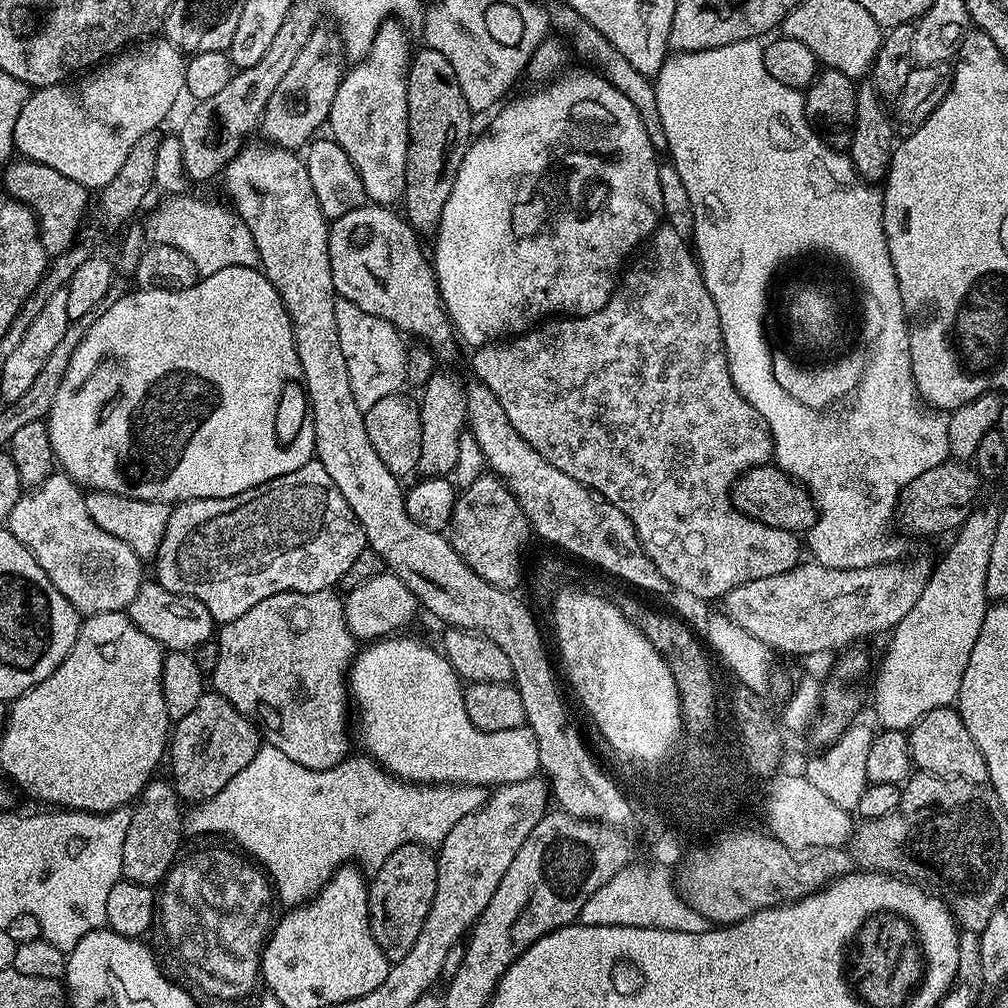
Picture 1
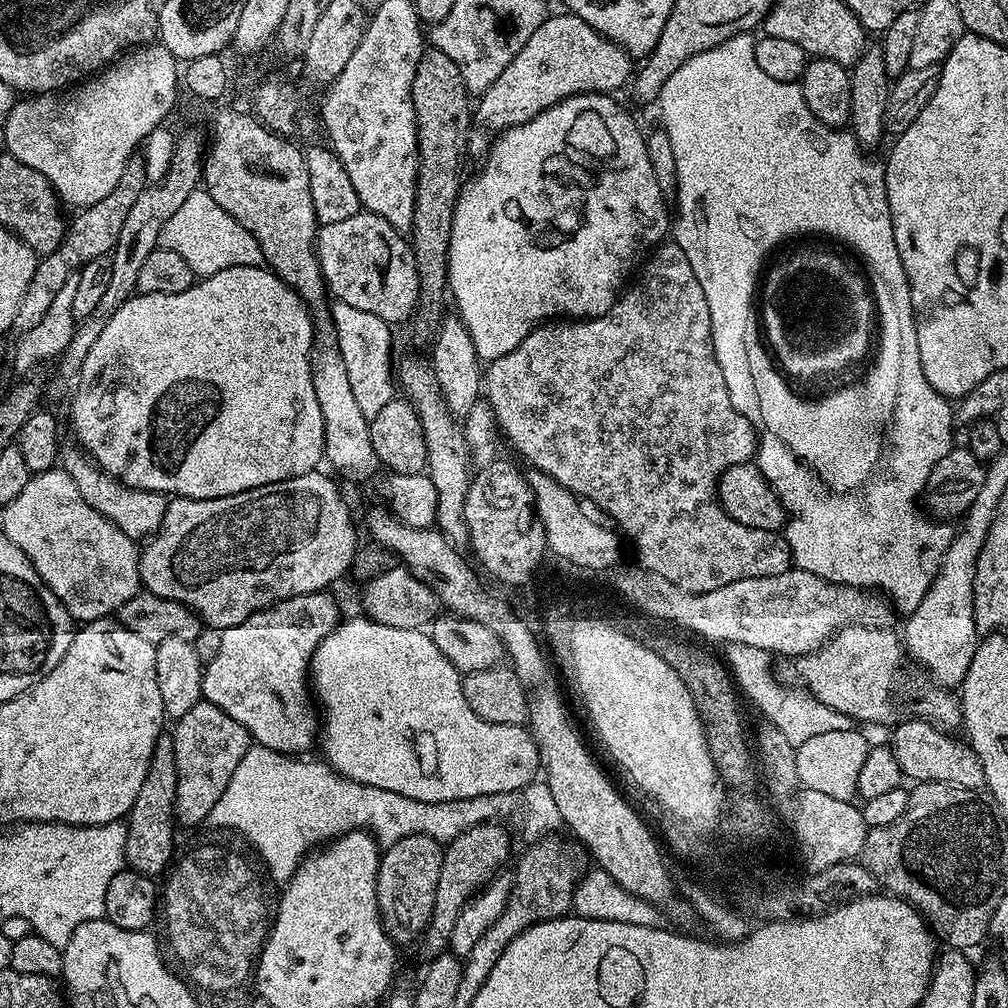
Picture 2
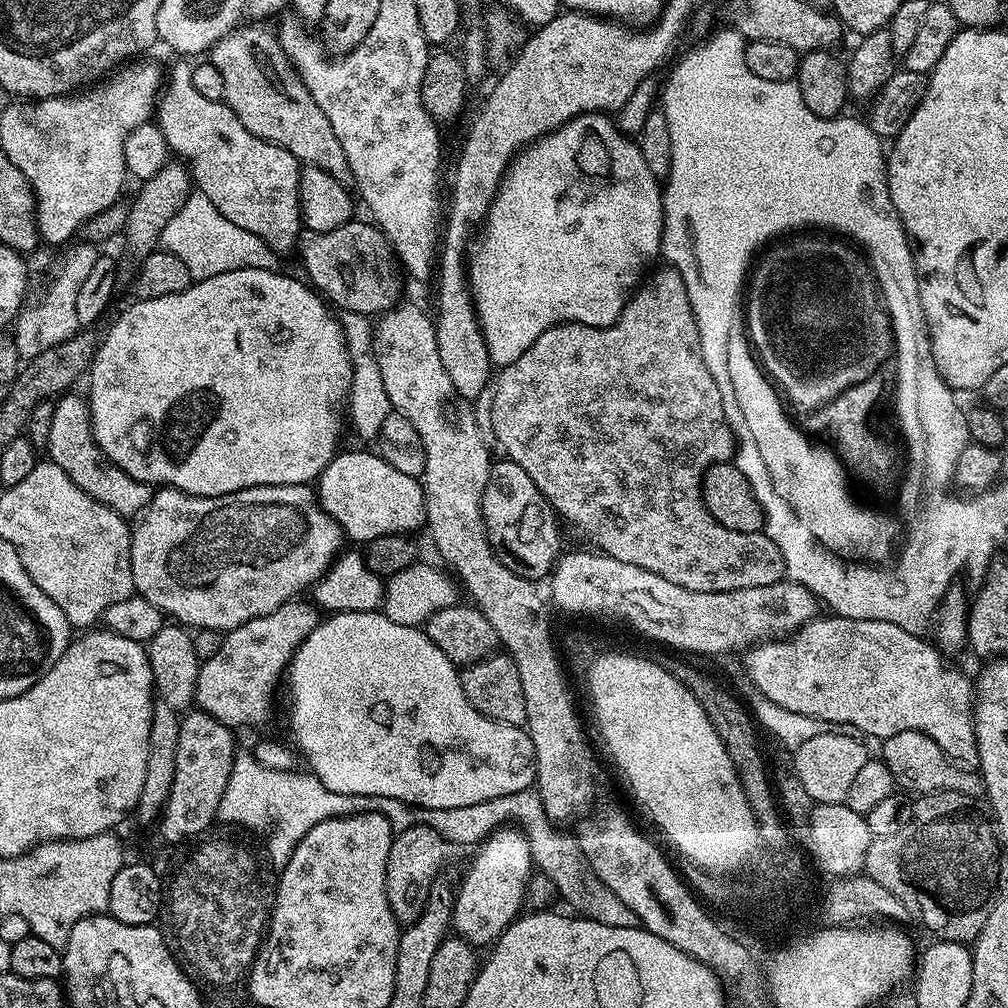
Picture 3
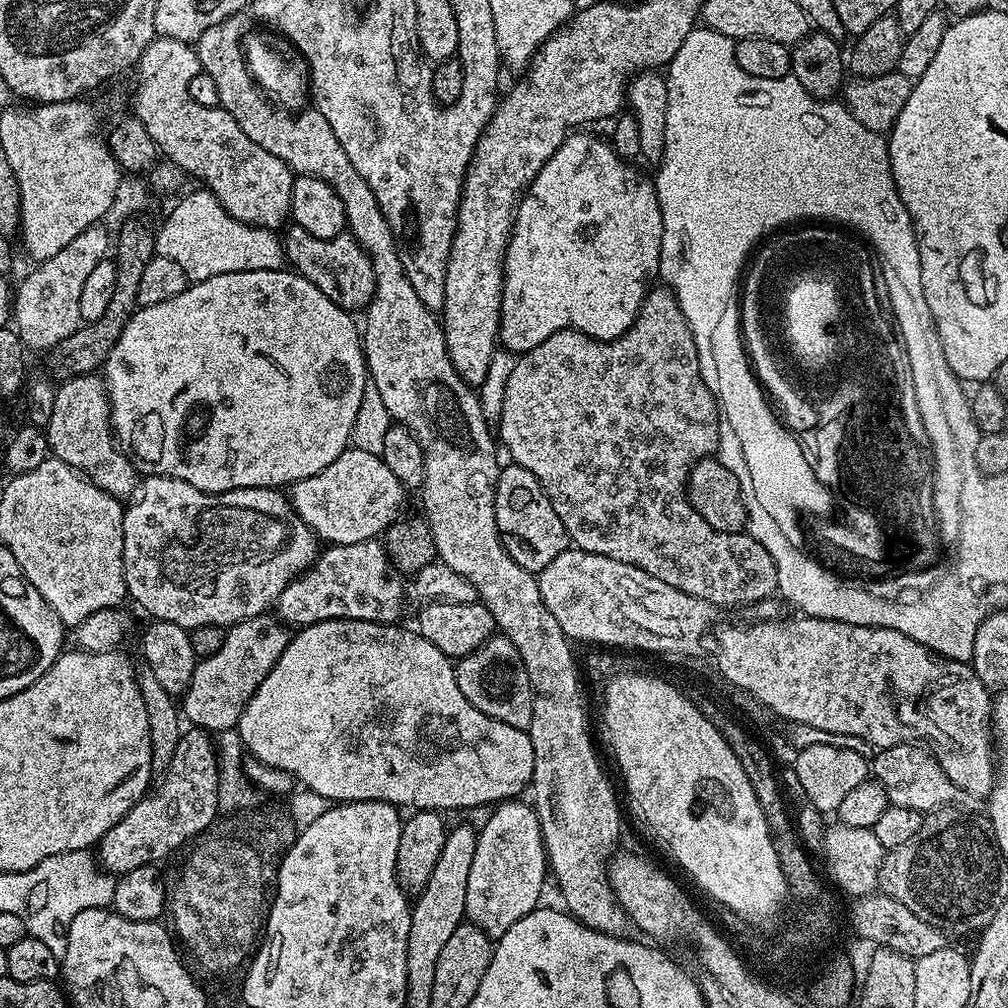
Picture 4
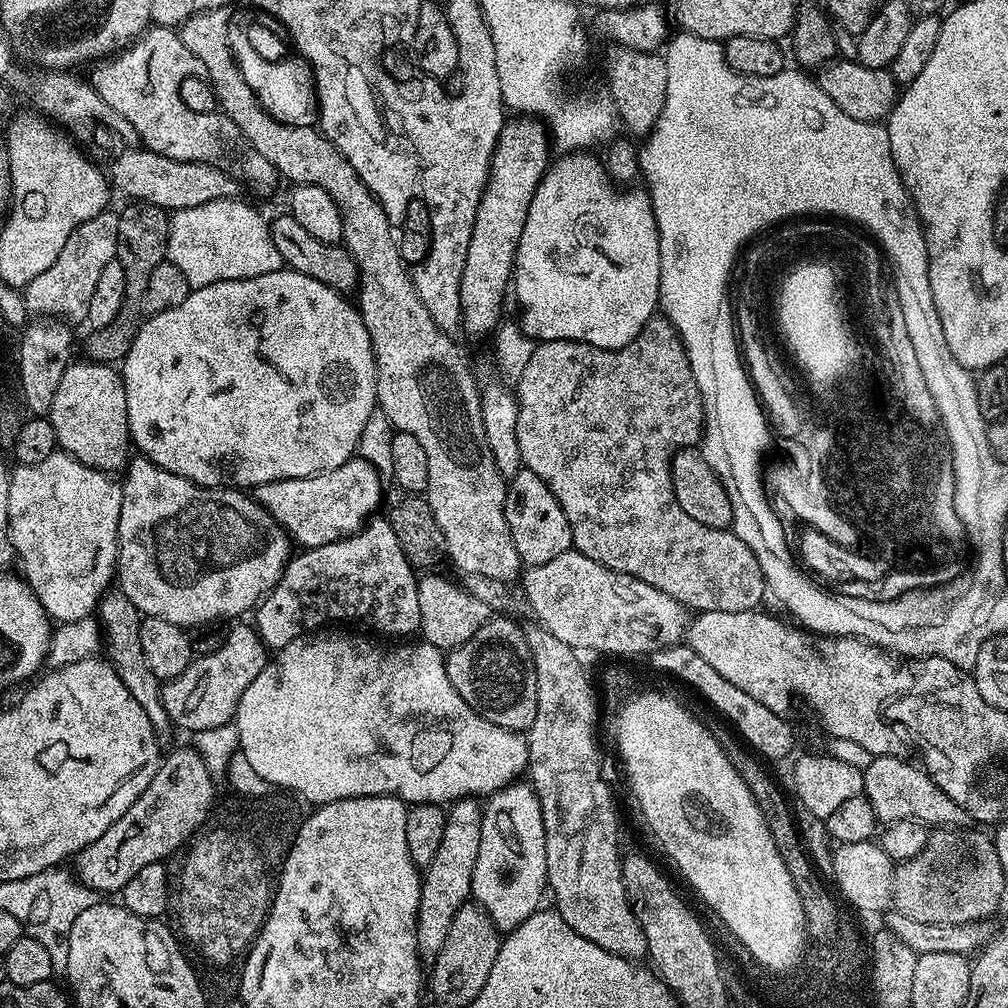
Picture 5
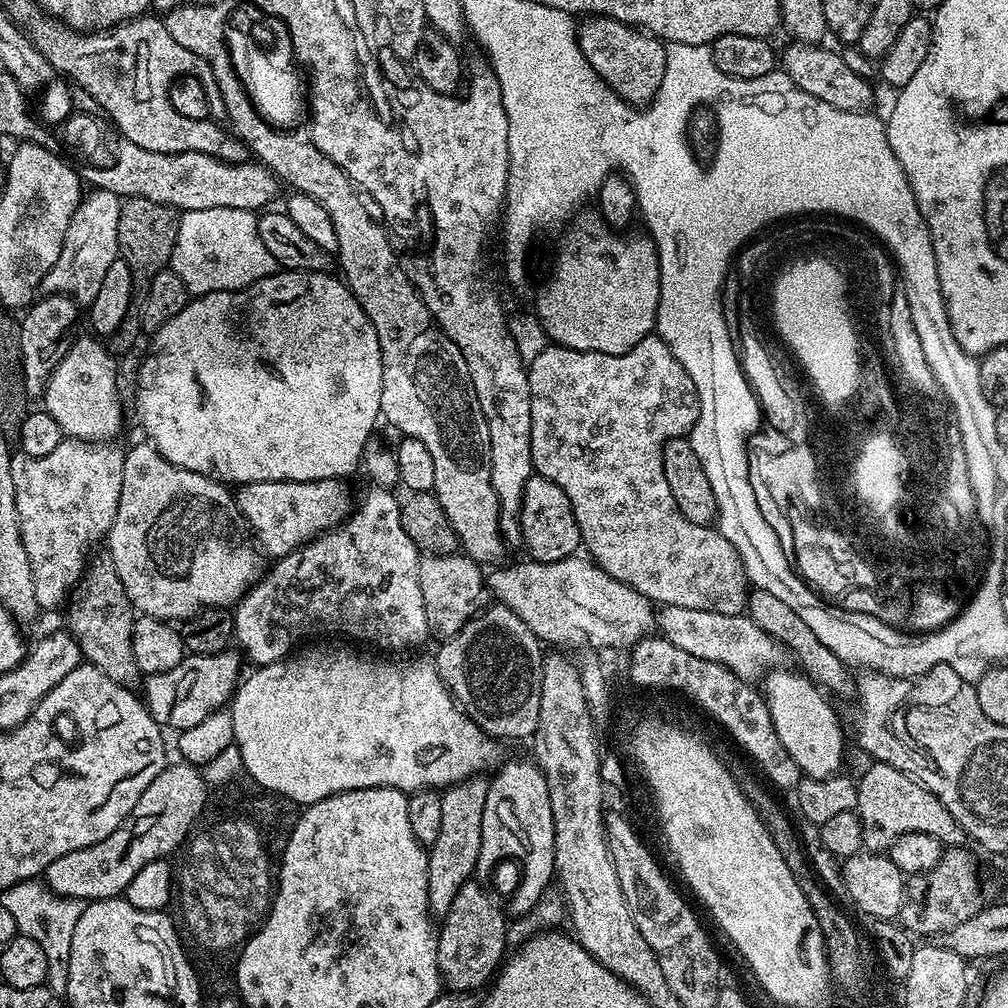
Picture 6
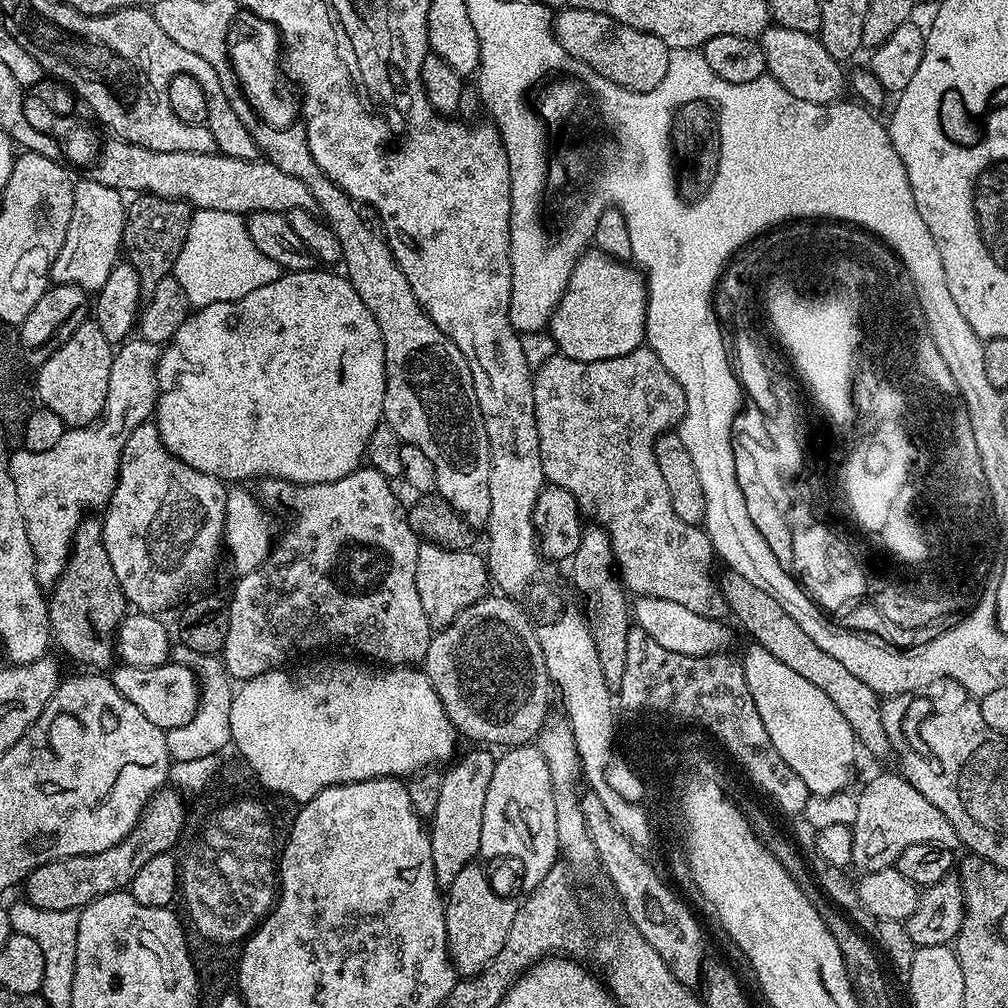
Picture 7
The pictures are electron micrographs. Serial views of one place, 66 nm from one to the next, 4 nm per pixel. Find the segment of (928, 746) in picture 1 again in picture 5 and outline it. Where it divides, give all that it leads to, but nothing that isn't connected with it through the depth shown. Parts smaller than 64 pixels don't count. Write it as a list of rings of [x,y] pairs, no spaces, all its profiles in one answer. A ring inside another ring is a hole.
[[[874,756],[869,768],[863,771],[863,795],[867,796],[877,821],[884,826],[899,820],[920,820],[936,828],[965,827],[970,820],[968,812],[943,792],[923,767],[913,764],[904,756]]]

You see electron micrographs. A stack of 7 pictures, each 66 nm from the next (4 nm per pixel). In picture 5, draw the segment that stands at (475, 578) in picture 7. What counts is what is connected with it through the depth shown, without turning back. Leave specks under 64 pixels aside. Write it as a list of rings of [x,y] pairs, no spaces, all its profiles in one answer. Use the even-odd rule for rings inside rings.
[[[424,574],[418,580],[418,614],[420,615],[420,627],[418,629],[423,643],[432,644],[441,650],[451,650],[462,646],[494,615],[493,608],[476,598],[452,580],[444,576],[432,576],[436,574]]]

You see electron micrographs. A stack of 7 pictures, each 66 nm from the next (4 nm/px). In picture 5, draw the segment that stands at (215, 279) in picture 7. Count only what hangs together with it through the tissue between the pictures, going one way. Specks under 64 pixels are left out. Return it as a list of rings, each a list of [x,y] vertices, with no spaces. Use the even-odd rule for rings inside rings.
[[[241,198],[202,202],[200,206],[177,208],[171,213],[168,221],[168,255],[167,263],[178,266],[186,278],[189,289],[210,286],[214,282],[230,282],[258,278],[262,274],[274,274],[284,267],[282,254],[274,246],[272,229],[269,221],[260,217],[256,208],[251,208]]]

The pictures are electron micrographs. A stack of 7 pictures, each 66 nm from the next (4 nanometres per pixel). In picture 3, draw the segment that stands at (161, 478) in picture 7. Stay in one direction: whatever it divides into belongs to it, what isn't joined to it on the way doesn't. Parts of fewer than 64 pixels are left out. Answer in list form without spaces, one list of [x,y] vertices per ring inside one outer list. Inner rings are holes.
[[[263,484],[257,488],[243,488],[225,496],[192,496],[189,492],[177,488],[160,486],[153,491],[152,500],[144,507],[143,512],[135,517],[131,530],[130,566],[134,574],[135,595],[146,598],[146,602],[158,606],[158,610],[164,613],[165,617],[171,618],[181,626],[187,626],[192,630],[198,628],[218,630],[225,634],[262,614],[278,610],[278,606],[303,593],[300,592],[303,588],[304,591],[311,589],[312,585],[332,567],[332,561],[341,555],[340,543],[345,543],[346,540],[338,522],[334,522],[334,518],[326,514],[326,510],[320,506],[317,493],[306,484]]]

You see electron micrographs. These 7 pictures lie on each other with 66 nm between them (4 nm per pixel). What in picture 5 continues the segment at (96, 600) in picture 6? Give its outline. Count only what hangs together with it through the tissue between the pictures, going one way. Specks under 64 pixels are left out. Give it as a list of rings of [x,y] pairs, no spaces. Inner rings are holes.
[[[109,590],[104,593],[98,605],[98,619],[100,621],[100,631],[102,633],[102,648],[106,653],[106,659],[112,665],[113,670],[122,678],[126,690],[134,694],[134,702],[142,706],[146,713],[146,718],[150,718],[150,726],[156,732],[156,739],[167,742],[174,733],[174,725],[170,717],[166,714],[166,706],[162,706],[160,690],[162,682],[146,666],[146,654],[142,654],[142,638],[140,637],[140,622],[142,614],[124,597],[124,593],[119,590]]]

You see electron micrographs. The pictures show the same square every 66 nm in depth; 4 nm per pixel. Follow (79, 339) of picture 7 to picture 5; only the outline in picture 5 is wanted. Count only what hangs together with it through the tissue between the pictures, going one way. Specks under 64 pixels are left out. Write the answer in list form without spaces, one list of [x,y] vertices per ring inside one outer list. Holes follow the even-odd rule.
[[[87,358],[73,359],[62,374],[62,380],[58,382],[58,390],[54,393],[54,402],[50,402],[46,418],[54,426],[57,445],[86,466],[109,474],[120,474],[127,469],[130,437],[126,418],[126,392],[123,375],[113,365],[99,364],[97,360]]]

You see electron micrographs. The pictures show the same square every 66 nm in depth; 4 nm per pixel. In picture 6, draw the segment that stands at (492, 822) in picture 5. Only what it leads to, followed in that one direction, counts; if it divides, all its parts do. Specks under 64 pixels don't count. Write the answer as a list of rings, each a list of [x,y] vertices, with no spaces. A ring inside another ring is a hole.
[[[531,759],[512,760],[509,764],[501,763],[496,774],[496,777],[491,777],[490,787],[486,794],[486,806],[482,814],[481,849],[475,873],[479,879],[484,880],[486,879],[484,877],[491,874],[498,862],[512,857],[518,860],[523,874],[508,908],[510,912],[511,910],[514,912],[513,915],[521,916],[528,913],[541,900],[549,889],[547,888],[549,882],[552,882],[555,877],[554,824],[550,811],[550,794],[544,775],[541,774],[539,766]]]

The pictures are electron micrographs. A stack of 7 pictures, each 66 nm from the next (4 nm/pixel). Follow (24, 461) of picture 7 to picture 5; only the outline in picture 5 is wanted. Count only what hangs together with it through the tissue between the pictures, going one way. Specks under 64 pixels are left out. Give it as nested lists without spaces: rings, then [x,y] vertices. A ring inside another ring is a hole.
[[[63,450],[52,452],[50,458],[46,458],[37,464],[16,464],[11,469],[8,477],[8,538],[12,542],[12,551],[18,564],[20,560],[21,570],[19,569],[19,571],[22,573],[23,579],[32,587],[38,602],[42,602],[42,606],[47,610],[53,621],[65,624],[66,622],[74,622],[78,618],[93,615],[100,599],[104,597],[105,592],[113,587],[114,581],[117,579],[118,514],[122,514],[122,487],[117,481],[115,484],[112,480],[115,479],[109,473],[100,472],[96,468],[86,466],[78,458],[74,458],[69,452]]]

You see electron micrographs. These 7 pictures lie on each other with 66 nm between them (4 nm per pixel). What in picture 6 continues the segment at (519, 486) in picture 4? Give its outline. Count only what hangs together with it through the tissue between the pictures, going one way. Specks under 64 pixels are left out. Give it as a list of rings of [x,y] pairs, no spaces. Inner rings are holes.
[[[533,475],[524,486],[524,506],[520,509],[520,540],[527,555],[540,564],[558,562],[577,555],[581,547],[578,522],[570,506],[570,498],[544,476]]]

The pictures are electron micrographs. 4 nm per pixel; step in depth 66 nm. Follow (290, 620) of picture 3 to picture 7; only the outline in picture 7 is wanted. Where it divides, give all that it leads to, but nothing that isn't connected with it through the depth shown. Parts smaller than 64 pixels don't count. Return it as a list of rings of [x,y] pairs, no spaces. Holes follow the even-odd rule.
[[[169,662],[153,668],[135,668],[129,664],[120,664],[111,669],[110,679],[118,694],[126,698],[126,702],[134,702],[134,706],[138,706],[138,710],[142,710],[142,714],[146,714],[146,718],[154,722],[154,726],[165,730],[186,726],[186,722],[194,718],[200,705],[201,681],[197,673],[184,664]]]

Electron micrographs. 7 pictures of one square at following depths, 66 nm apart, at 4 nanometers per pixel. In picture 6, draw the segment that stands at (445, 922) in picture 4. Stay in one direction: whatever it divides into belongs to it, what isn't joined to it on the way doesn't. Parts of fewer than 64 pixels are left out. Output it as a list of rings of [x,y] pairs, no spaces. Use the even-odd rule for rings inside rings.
[[[477,774],[457,784],[449,784],[443,789],[442,826],[438,838],[427,849],[428,854],[428,910],[433,917],[443,918],[450,910],[450,902],[458,890],[473,879],[482,841],[482,814],[486,806],[489,781]]]

